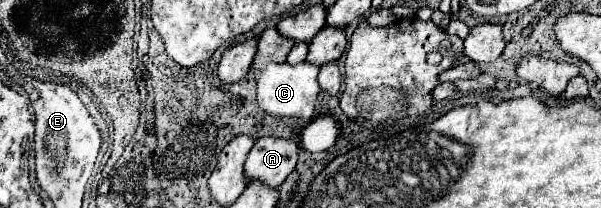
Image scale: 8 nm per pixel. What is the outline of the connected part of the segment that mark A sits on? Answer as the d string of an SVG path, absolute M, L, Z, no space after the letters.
M261 137L245 161L249 179L259 179L267 187L279 187L297 163L297 143L281 137Z

